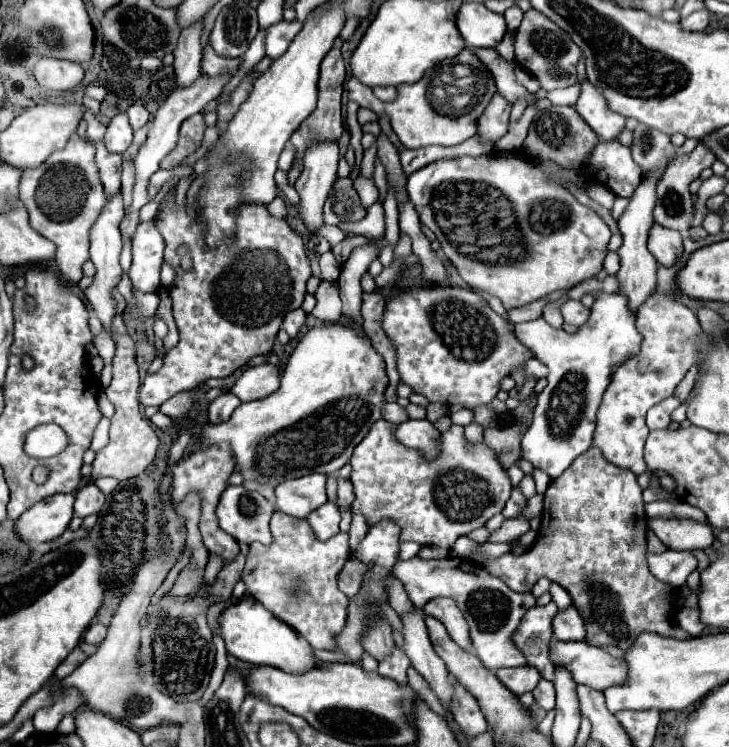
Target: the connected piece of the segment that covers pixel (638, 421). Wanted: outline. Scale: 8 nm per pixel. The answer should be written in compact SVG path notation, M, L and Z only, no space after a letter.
M654 292L636 314L636 328L642 334L640 352L626 360L612 376L610 386L604 392L604 400L598 410L598 426L594 432L594 444L602 450L608 462L628 468L634 474L646 472L642 458L642 446L648 438L646 412L664 398L672 396L684 374L692 364L700 362L700 348L710 346L708 334L702 330L696 314L680 304L674 296Z

